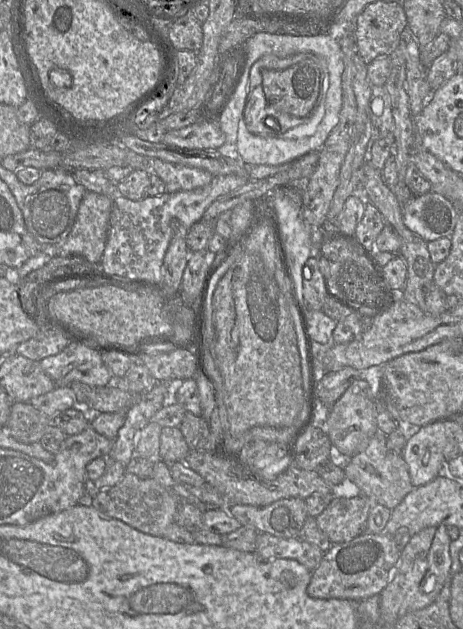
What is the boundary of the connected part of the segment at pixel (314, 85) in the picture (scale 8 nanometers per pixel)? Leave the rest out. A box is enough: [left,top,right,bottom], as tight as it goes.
[262,53,321,118]

